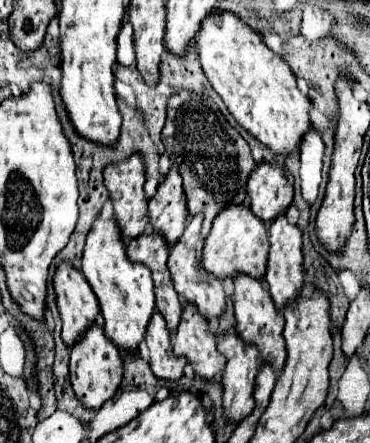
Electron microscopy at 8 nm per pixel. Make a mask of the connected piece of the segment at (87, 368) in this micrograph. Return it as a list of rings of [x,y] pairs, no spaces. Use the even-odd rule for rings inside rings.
[[[92,325],[86,335],[72,347],[70,355],[70,381],[76,397],[86,409],[100,409],[108,399],[114,397],[114,393],[120,387],[124,371],[124,359],[122,353],[110,339],[106,339],[104,331],[98,325]]]

